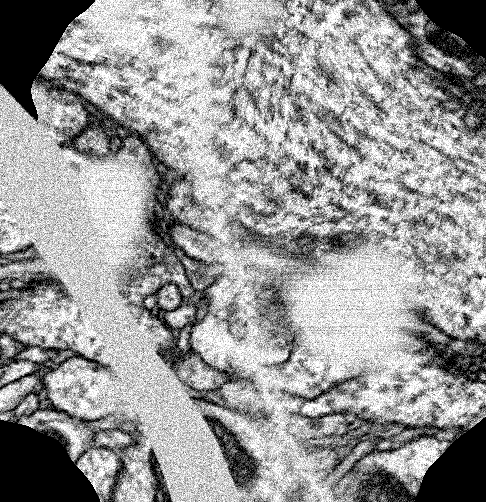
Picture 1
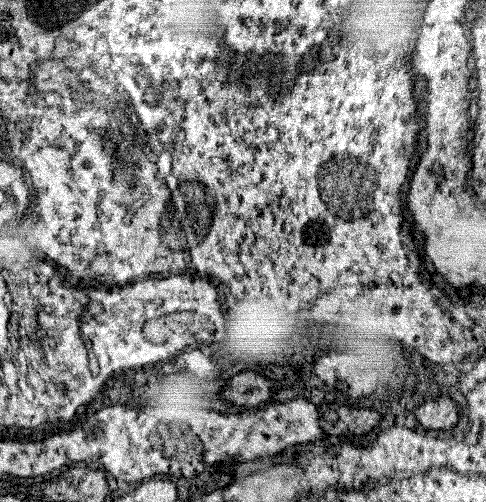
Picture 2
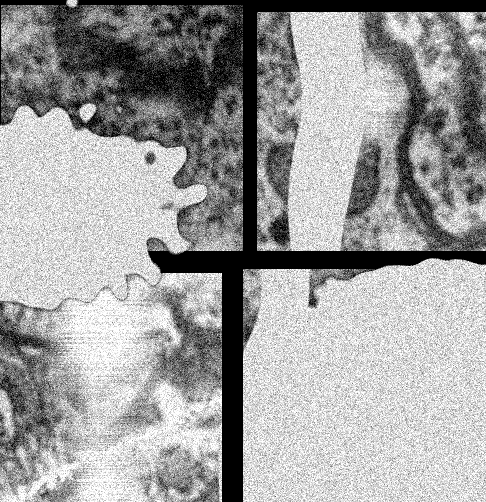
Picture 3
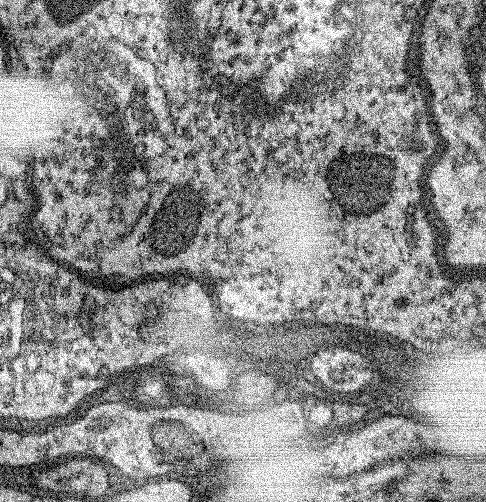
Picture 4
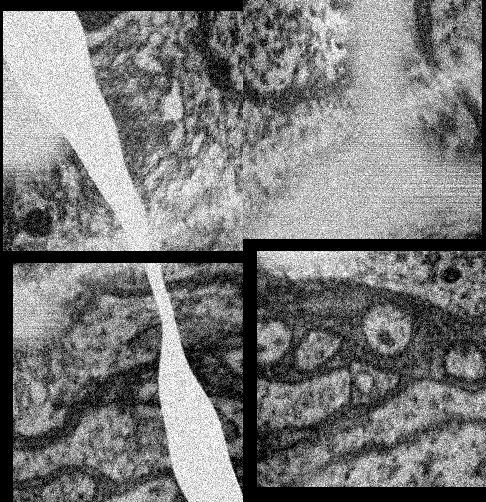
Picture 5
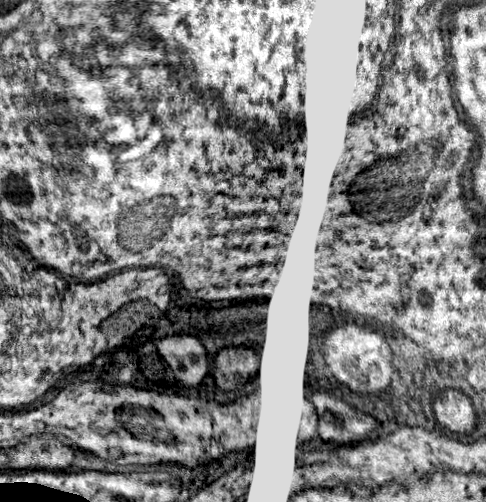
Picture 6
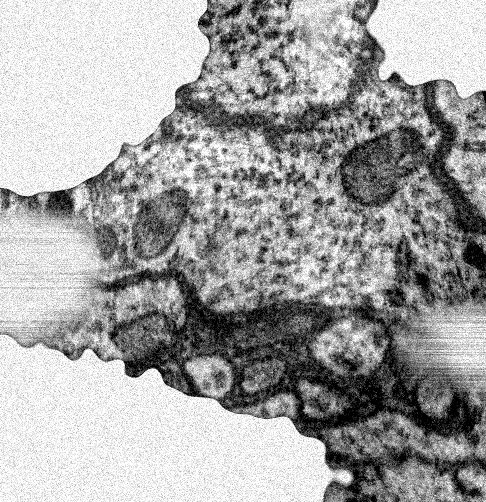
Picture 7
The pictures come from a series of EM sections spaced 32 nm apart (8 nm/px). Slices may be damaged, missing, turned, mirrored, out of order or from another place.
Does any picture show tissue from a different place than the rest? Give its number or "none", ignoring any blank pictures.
1

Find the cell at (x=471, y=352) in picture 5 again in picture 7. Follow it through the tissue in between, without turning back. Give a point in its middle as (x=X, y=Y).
(x=436, y=399)

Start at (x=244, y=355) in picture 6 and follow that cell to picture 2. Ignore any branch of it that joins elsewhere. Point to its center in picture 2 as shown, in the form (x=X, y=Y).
(x=247, y=389)

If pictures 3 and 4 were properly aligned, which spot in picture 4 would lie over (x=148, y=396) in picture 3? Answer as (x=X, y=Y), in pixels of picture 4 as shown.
(x=179, y=360)

